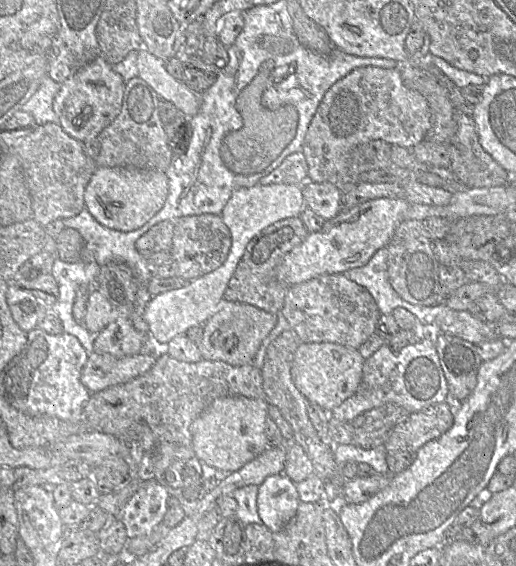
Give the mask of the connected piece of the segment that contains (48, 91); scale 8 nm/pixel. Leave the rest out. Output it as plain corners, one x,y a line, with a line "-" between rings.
44,76
37,91
21,107
21,111
33,116
37,125
45,123
59,123
59,118
53,110
53,100
60,89
61,84

